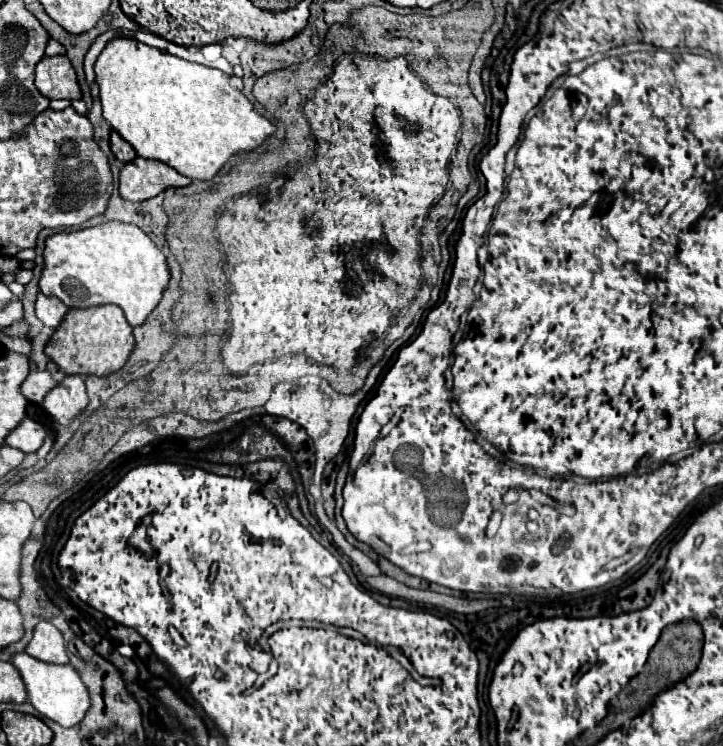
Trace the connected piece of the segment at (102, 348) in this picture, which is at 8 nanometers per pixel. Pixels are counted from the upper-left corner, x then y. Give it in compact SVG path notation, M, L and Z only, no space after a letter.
M97 306L87 310L73 310L73 316L49 340L45 352L59 366L63 374L79 376L109 376L125 366L135 350L133 328L117 306Z

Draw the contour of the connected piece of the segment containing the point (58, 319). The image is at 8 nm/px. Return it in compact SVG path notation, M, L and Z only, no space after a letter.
M45 294L37 296L37 304L35 304L35 312L37 318L51 328L59 328L59 324L65 320L65 316L69 314L69 306L65 306L63 302L59 302L57 298L49 298Z

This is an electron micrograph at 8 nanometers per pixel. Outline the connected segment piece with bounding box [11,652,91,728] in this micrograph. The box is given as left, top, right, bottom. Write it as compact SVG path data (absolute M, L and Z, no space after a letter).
M21 652L15 654L13 660L15 668L21 672L23 682L27 686L27 694L29 694L29 702L35 706L35 710L43 716L49 718L65 728L73 728L77 724L81 724L81 720L85 718L89 706L91 706L91 698L89 698L89 690L83 684L79 672L67 664L67 666L53 666L41 660L35 660L33 656Z

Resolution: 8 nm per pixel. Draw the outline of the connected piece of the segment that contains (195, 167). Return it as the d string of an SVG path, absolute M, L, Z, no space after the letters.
M111 40L95 62L95 74L101 88L103 116L113 130L117 130L139 156L165 162L187 178L213 180L231 156L253 152L271 134L275 134L275 124L259 114L253 102L239 88L231 86L225 72L171 56L169 52L151 48L137 40Z

